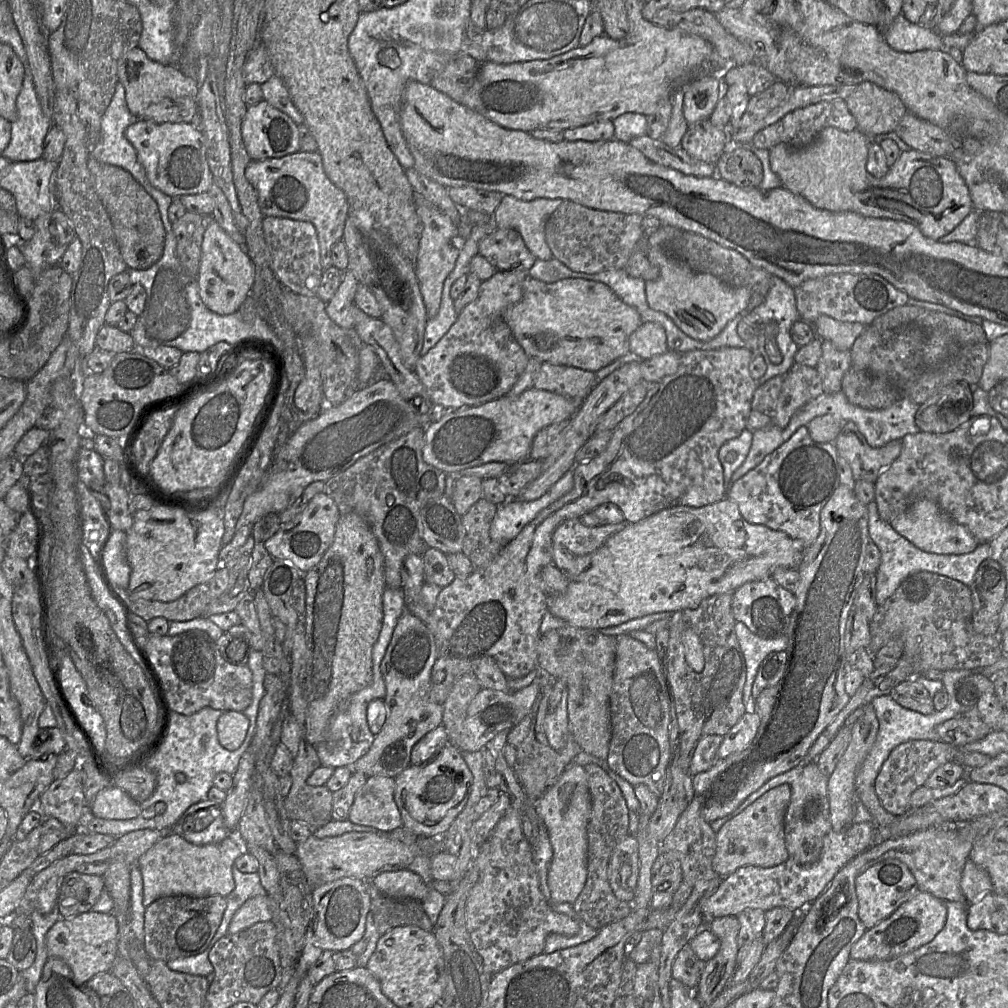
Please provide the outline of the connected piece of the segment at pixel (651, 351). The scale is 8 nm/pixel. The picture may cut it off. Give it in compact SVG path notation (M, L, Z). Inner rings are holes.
M643 322L629 337L629 352L633 358L645 360L668 350L665 330L656 322Z

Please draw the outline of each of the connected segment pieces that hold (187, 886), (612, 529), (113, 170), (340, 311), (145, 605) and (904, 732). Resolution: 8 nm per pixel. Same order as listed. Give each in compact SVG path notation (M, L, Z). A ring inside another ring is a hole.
M169 834L134 864L142 875L143 906L146 908L157 899L172 895L227 897L235 888L234 862L244 851L237 835L228 836L217 844L198 846L186 841L180 834Z
M572 518L562 522L552 535L553 545L562 545L575 557L593 553L599 549L612 535L627 526L623 521L613 525L599 525L588 527L579 518Z
M118 81L110 104L101 115L101 130L98 139L92 140L90 158L88 159L87 166L93 178L96 193L109 215L122 259L128 269L146 270L154 265L163 254L165 229L160 213L166 211L168 217L168 209L173 198L150 184L145 169L138 159L135 148L125 137L126 129L129 125L133 124L136 119L143 118L136 118L131 114L126 104L125 89Z
M344 271L342 282L333 298L327 303L326 311L329 317L342 328L354 328L352 305L359 281L350 271Z
M220 566L207 580L171 602L137 600L127 602L132 613L149 621L163 617L168 621L189 621L200 617L205 607L229 587L229 571Z
M953 693L953 696L949 697L949 702L943 710L934 711L932 714L924 715L902 707L897 703L894 697L891 696L891 694L874 698L871 701L871 706L876 713L880 726L884 724L884 729L882 732L882 743L885 743L885 757L888 758L892 750L898 745L911 740L938 741L938 736L935 732L936 726L959 715L962 715L964 712L975 707L977 702L978 701L975 701L972 706L963 706L958 702Z

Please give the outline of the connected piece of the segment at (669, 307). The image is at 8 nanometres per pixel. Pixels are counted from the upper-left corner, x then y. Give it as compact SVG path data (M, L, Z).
M662 225L647 234L648 259L659 269L659 277L645 281L646 300L651 309L667 315L688 336L708 341L719 335L732 319L748 308L751 293L746 287L729 285L712 274L695 272L669 256L665 246L681 231L674 226Z

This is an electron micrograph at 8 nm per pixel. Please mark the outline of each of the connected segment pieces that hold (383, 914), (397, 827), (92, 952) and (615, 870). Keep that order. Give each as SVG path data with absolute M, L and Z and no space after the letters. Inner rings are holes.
M371 881L368 882L368 891L370 911L381 936L399 926L417 926L434 932L434 925L425 913L421 901L390 898L381 893Z
M368 777L355 794L347 820L357 825L373 827L381 833L403 831L394 791L394 777Z
M88 911L72 918L60 918L46 936L49 957L63 960L78 984L86 984L96 974L110 971L118 952L119 926L113 913Z
M625 835L616 845L608 866L608 880L618 900L634 900L639 879L639 845L635 835Z

